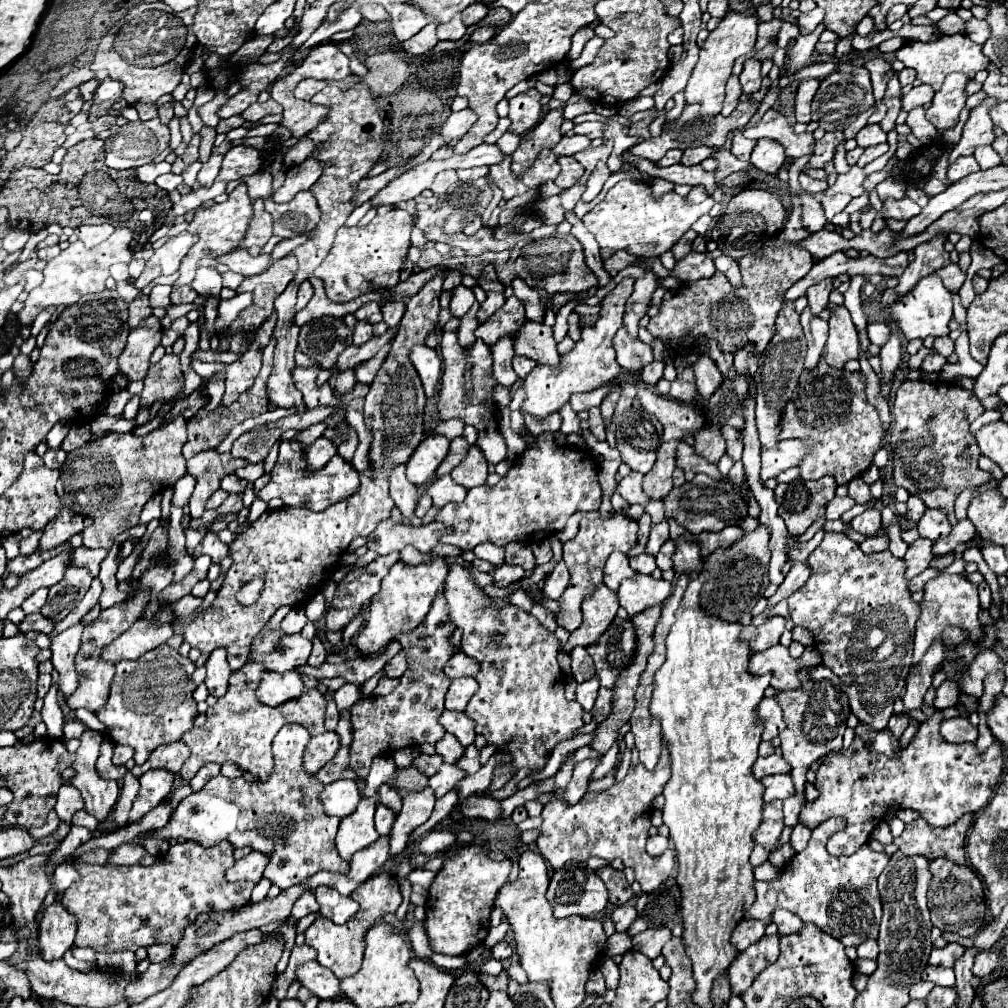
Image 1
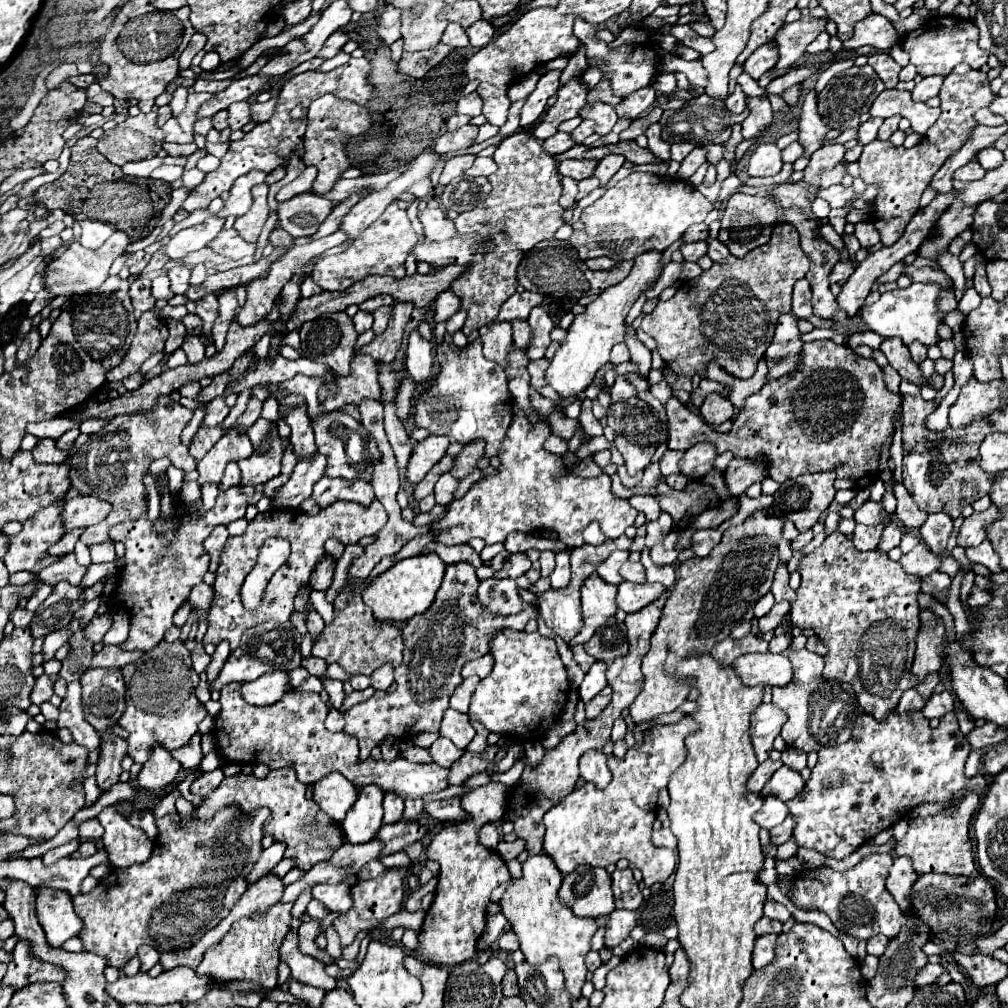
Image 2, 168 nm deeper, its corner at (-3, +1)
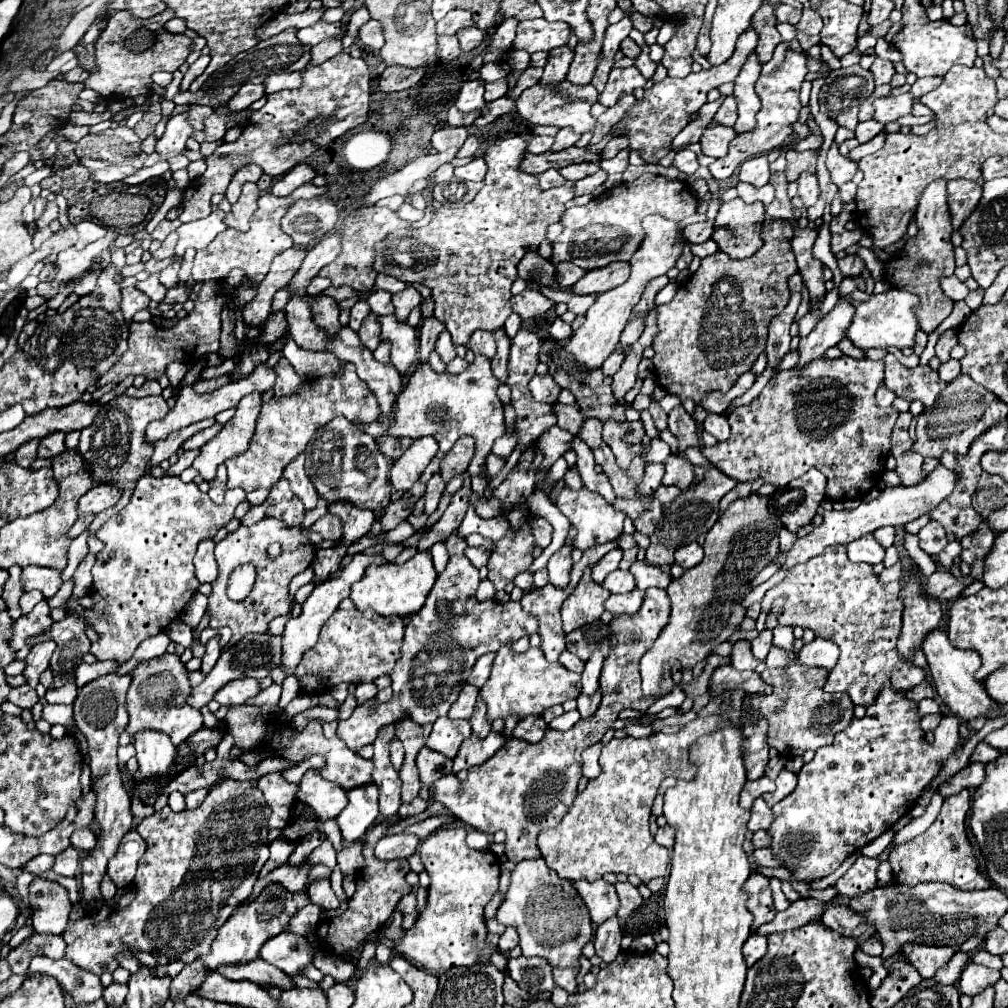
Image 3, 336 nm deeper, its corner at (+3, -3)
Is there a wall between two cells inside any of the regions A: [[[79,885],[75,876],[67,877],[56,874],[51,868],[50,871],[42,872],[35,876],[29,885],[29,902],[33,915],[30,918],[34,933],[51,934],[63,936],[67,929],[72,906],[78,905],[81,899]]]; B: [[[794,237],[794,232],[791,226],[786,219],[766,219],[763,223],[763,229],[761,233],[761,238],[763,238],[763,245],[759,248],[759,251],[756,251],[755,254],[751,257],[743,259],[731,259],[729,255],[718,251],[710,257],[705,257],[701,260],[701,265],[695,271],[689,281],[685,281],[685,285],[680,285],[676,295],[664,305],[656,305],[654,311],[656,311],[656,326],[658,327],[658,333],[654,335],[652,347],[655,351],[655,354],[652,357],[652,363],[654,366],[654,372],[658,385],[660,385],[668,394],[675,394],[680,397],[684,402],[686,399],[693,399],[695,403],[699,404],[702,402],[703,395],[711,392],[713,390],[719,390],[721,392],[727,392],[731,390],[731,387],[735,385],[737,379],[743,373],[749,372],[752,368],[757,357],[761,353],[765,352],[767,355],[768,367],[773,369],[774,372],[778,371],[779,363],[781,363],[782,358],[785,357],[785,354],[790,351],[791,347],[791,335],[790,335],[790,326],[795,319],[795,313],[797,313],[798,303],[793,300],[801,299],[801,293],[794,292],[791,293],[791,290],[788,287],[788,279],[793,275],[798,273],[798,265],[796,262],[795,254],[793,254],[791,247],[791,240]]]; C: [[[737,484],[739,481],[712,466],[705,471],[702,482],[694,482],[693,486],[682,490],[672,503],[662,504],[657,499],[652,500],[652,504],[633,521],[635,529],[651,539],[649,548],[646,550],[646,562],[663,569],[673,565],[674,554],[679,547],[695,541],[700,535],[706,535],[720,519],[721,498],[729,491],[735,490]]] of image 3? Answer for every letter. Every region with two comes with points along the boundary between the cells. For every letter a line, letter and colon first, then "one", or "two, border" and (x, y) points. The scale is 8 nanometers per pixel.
A: two, border (38, 875), (58, 882), (66, 890), (72, 905)
B: two, border (792, 293), (790, 295), (791, 300), (768, 324), (764, 351)
C: two, border (662, 504), (660, 519), (650, 537)

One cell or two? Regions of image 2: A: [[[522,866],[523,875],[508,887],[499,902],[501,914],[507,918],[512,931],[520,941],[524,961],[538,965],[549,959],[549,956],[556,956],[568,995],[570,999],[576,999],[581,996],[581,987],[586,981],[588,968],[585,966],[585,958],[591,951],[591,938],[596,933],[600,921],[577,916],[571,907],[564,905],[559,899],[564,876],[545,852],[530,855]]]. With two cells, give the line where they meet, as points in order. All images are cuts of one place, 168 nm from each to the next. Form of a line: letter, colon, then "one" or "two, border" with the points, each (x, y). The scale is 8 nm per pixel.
A: one

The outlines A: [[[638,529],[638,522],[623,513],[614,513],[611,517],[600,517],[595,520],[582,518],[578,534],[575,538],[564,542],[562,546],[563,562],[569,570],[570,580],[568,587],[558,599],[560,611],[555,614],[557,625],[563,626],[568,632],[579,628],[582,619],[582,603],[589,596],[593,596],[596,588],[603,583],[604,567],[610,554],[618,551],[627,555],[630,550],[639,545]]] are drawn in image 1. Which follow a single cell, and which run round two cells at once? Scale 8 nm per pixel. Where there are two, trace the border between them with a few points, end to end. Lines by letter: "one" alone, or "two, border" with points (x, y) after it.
A: one

